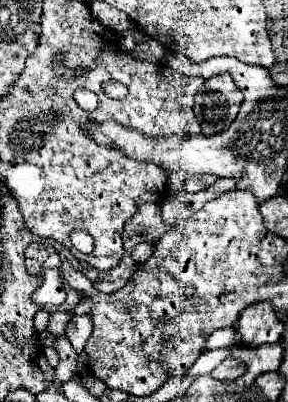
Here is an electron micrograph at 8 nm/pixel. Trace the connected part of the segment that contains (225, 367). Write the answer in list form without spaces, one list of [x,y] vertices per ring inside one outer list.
[[[223,360],[213,372],[211,376],[217,380],[235,380],[245,372],[245,366],[239,360]]]

